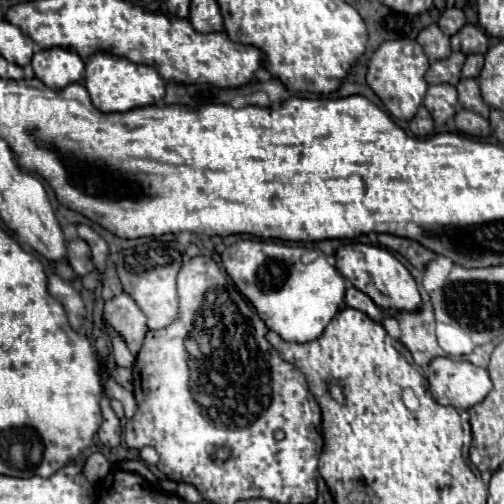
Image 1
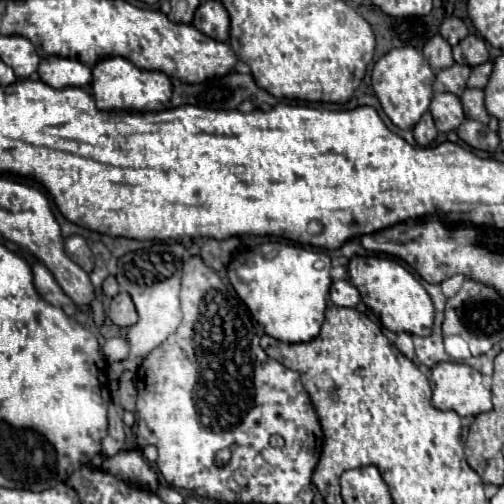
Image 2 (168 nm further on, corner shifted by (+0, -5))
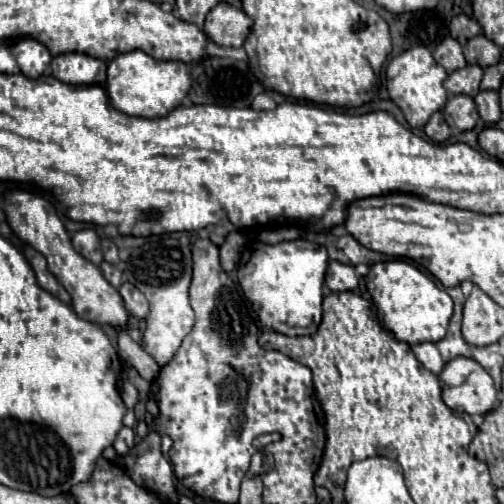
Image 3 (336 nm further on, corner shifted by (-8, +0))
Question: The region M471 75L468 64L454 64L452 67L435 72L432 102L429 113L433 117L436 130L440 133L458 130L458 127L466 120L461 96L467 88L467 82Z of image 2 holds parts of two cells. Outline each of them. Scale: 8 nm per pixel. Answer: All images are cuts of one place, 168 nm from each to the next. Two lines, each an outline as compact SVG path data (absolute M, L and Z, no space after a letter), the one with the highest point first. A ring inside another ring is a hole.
M454 64L452 67L435 72L433 92L452 93L461 98L467 88L467 82L471 75L471 68L468 64Z
M447 92L434 94L430 102L429 113L433 117L436 130L442 134L458 130L467 118L461 98Z

